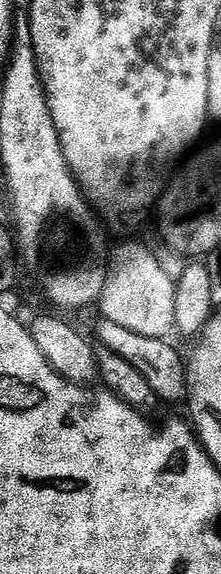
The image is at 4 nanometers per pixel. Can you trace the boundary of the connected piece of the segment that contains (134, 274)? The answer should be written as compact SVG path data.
M138 241L129 242L121 243L112 255L108 280L97 303L100 317L143 337L168 339L176 329L176 281L161 269L152 251Z

